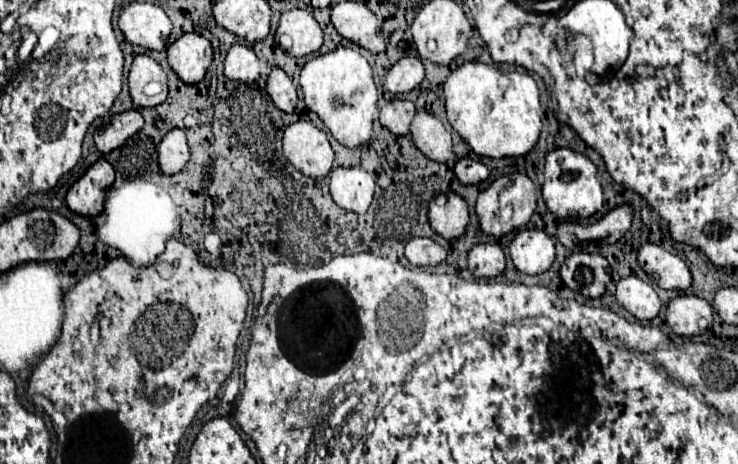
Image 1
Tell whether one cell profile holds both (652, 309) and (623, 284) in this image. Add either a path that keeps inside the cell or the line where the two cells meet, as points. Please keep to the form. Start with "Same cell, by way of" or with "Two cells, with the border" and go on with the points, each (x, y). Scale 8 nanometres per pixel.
Same cell, by way of (628, 283)

